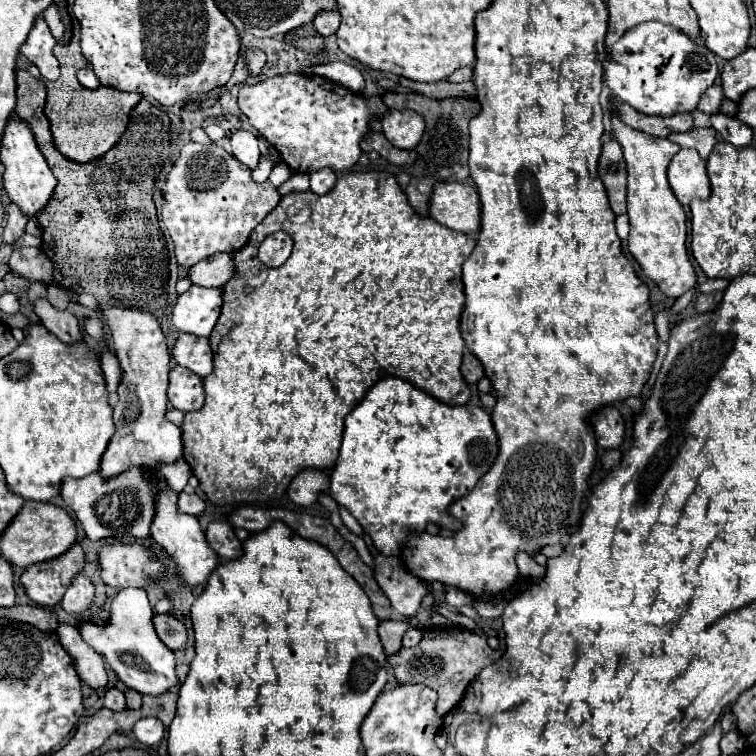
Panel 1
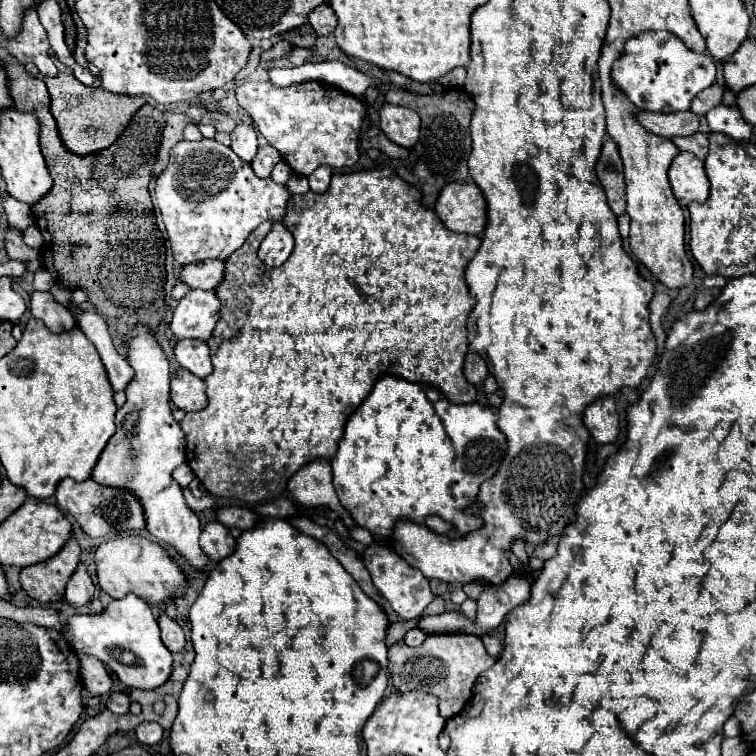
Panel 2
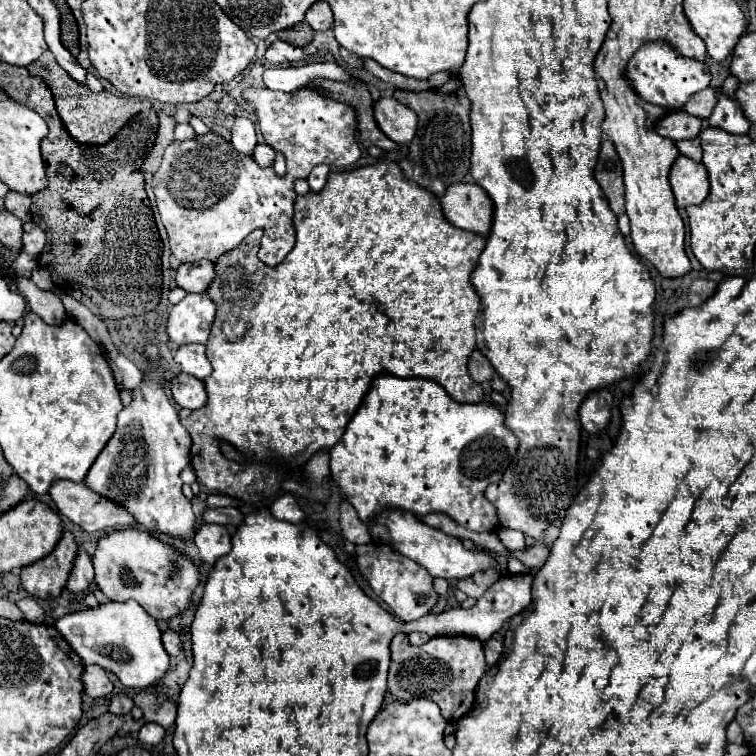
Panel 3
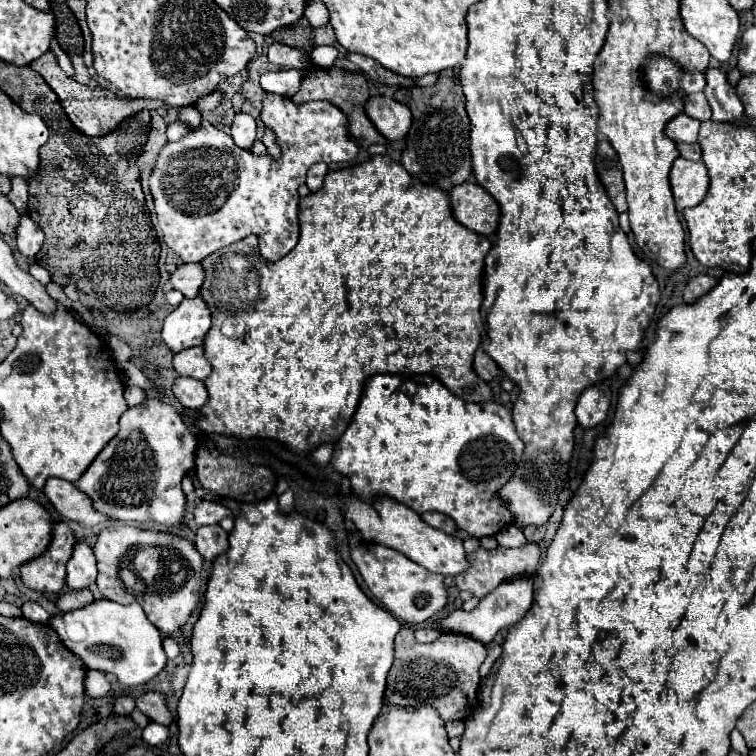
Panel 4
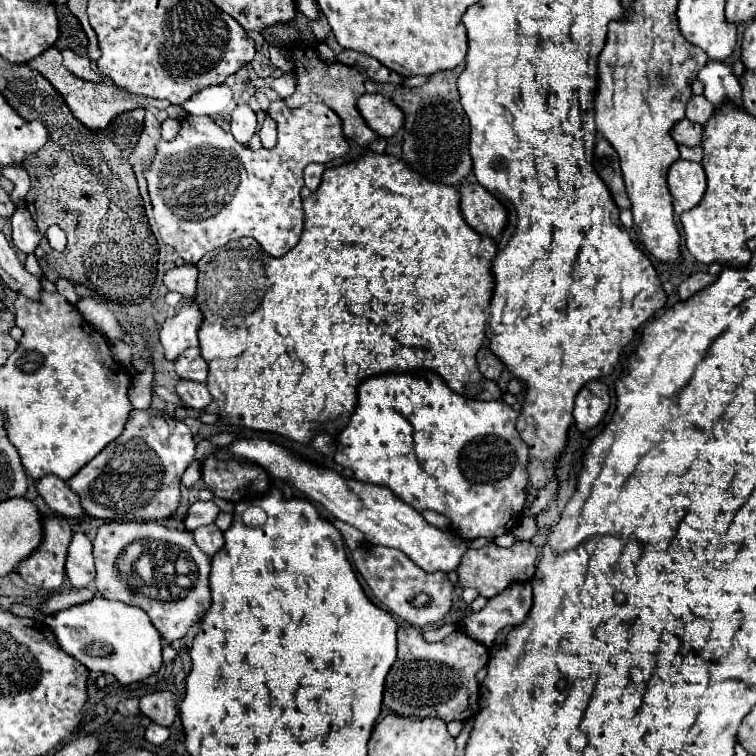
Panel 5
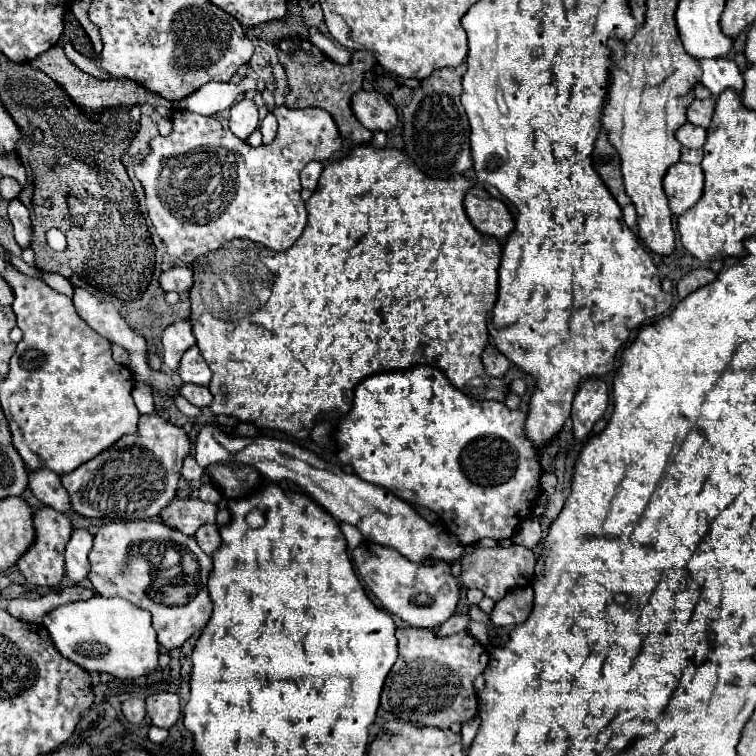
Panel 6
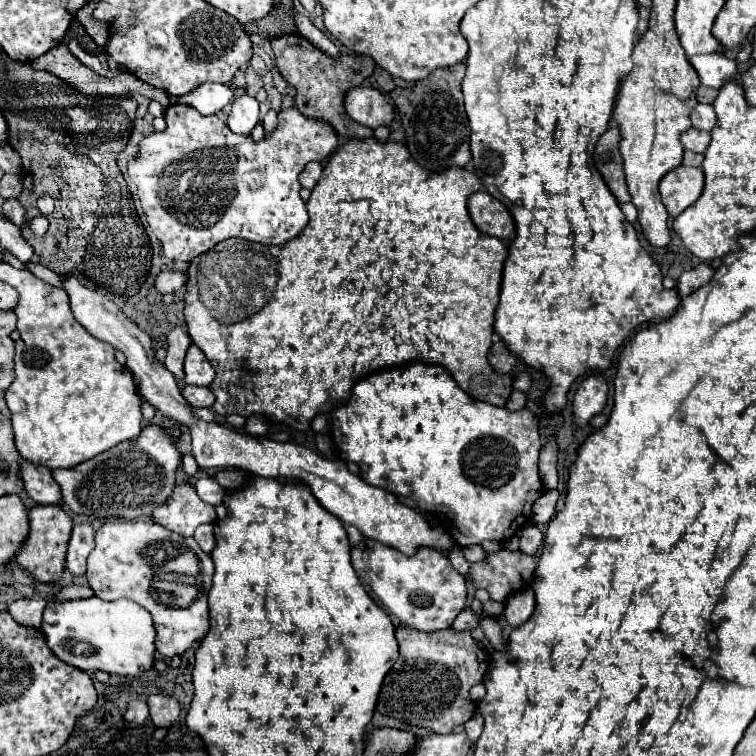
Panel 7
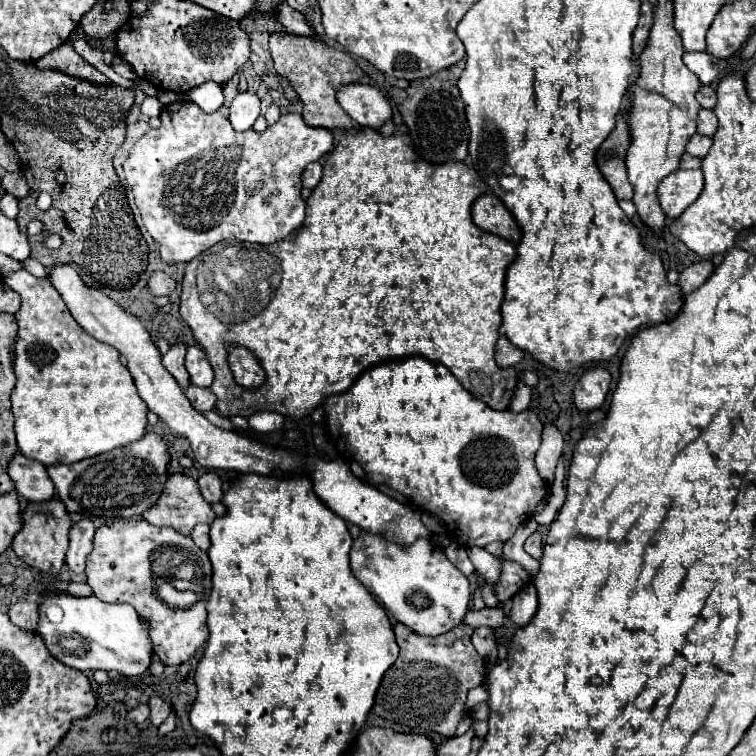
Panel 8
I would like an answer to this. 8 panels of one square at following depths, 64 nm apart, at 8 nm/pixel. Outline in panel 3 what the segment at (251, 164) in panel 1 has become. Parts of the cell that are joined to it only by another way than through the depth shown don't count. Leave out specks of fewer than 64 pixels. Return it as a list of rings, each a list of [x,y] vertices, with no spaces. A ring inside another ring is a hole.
[[[236,118],[234,128],[232,128],[232,146],[244,154],[244,156],[252,156],[254,154],[254,146],[256,146],[256,130],[254,130],[254,122],[248,118]]]

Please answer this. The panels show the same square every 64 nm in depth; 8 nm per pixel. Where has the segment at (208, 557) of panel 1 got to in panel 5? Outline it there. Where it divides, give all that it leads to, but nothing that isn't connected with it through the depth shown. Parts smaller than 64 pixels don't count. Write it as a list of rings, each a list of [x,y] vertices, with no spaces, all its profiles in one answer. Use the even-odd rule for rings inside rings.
[[[132,410],[124,432],[112,440],[68,486],[80,496],[92,518],[122,522],[158,522],[170,518],[180,504],[180,476],[196,460],[190,428],[166,410]]]

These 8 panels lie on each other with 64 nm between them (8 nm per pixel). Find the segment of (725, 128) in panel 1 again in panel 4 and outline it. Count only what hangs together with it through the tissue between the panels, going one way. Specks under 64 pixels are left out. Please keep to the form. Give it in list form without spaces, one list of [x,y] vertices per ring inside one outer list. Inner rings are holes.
[[[708,68],[706,76],[708,76],[708,84],[704,88],[704,94],[708,96],[708,102],[712,106],[712,120],[744,126],[746,116],[742,102],[736,96],[734,86],[728,84],[726,74],[718,68]]]

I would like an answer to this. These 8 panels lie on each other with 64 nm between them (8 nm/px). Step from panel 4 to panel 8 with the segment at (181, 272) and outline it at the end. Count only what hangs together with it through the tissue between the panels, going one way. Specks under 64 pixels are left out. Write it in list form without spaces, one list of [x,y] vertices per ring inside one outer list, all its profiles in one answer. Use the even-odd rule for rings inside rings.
[[[154,272],[148,280],[148,288],[154,296],[168,296],[168,294],[174,292],[176,282],[174,282],[172,276],[168,276],[164,272]]]

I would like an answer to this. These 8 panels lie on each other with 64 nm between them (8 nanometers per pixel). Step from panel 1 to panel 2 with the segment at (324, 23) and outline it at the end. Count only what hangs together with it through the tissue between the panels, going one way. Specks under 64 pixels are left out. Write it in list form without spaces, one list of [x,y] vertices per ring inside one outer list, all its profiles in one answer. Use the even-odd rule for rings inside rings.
[[[322,4],[322,6],[318,6],[310,12],[310,24],[320,36],[328,36],[336,30],[338,18],[336,18],[334,10],[328,4]]]

